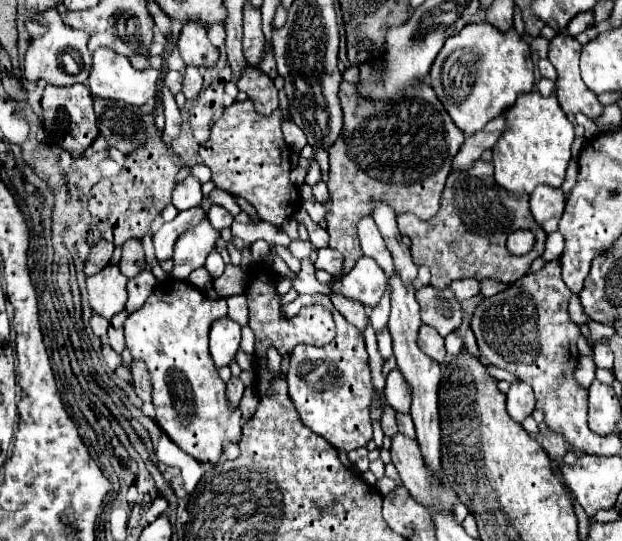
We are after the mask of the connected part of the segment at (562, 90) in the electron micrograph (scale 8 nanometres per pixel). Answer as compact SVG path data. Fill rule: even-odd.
M559 33L551 45L549 45L549 61L553 63L553 67L557 69L557 85L555 85L555 95L559 99L559 105L565 113L583 113L587 115L589 119L599 119L603 115L603 105L599 103L597 95L593 91L589 91L589 87L585 87L585 83L581 81L581 75L579 75L579 51L581 51L581 45L575 37L567 35L567 33Z

